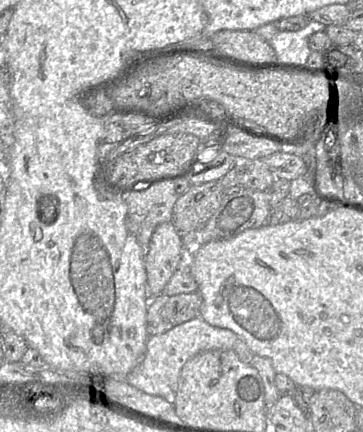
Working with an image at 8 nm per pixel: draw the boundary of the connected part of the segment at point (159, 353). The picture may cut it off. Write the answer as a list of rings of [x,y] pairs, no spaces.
[[[197,316],[164,333],[149,336],[143,358],[125,377],[125,380],[147,394],[164,397],[167,400],[172,400],[173,403],[184,364],[195,355],[205,351],[234,350],[237,338],[238,336],[233,331],[214,327]]]

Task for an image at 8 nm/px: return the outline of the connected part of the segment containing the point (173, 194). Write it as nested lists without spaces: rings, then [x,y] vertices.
[[[162,180],[150,183],[148,186],[139,187],[139,189],[123,194],[123,199],[127,204],[126,227],[133,234],[141,247],[146,252],[151,236],[155,228],[163,223],[173,219],[173,207],[180,195],[174,189],[174,180]]]

